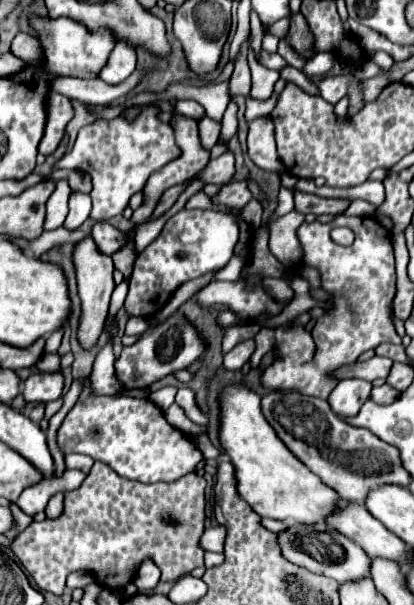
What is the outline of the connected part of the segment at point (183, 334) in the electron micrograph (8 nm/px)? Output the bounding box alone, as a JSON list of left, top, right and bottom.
[114,314,204,388]

